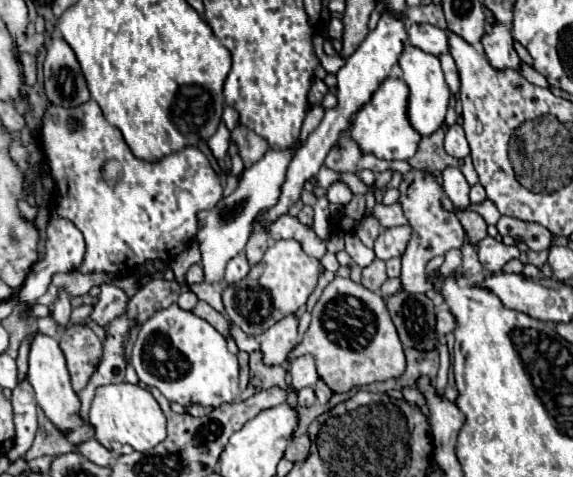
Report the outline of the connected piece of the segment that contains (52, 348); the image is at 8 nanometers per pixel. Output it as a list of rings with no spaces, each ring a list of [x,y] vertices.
[[[36,333],[36,339],[32,341],[30,347],[30,371],[28,371],[28,381],[36,391],[36,399],[38,405],[42,407],[44,415],[52,421],[52,425],[72,443],[72,445],[80,445],[84,441],[88,441],[90,437],[94,437],[94,429],[92,425],[80,417],[80,397],[74,393],[72,383],[70,383],[70,373],[66,367],[66,359],[62,349],[58,347],[58,341]]]

